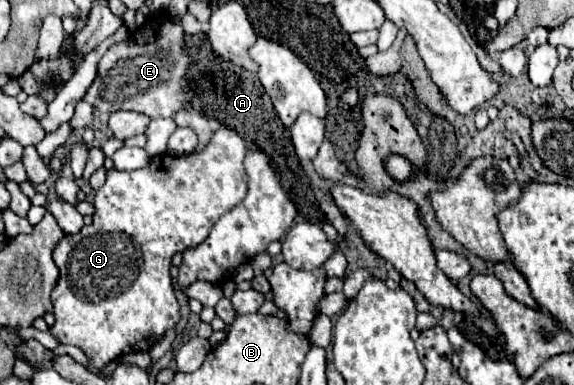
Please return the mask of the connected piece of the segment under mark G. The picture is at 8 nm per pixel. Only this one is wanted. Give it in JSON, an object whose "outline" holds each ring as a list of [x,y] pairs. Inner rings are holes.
{"outline":[[[221,127],[199,155],[171,157],[169,153],[161,153],[155,155],[145,169],[111,169],[105,185],[95,193],[93,223],[75,235],[65,235],[53,251],[53,261],[59,267],[59,281],[51,291],[55,323],[49,327],[49,333],[63,345],[79,347],[97,369],[103,369],[109,361],[125,353],[149,351],[167,329],[173,329],[181,313],[171,287],[171,259],[175,253],[183,253],[203,243],[219,217],[245,199],[245,153],[247,147],[239,133]]]}

